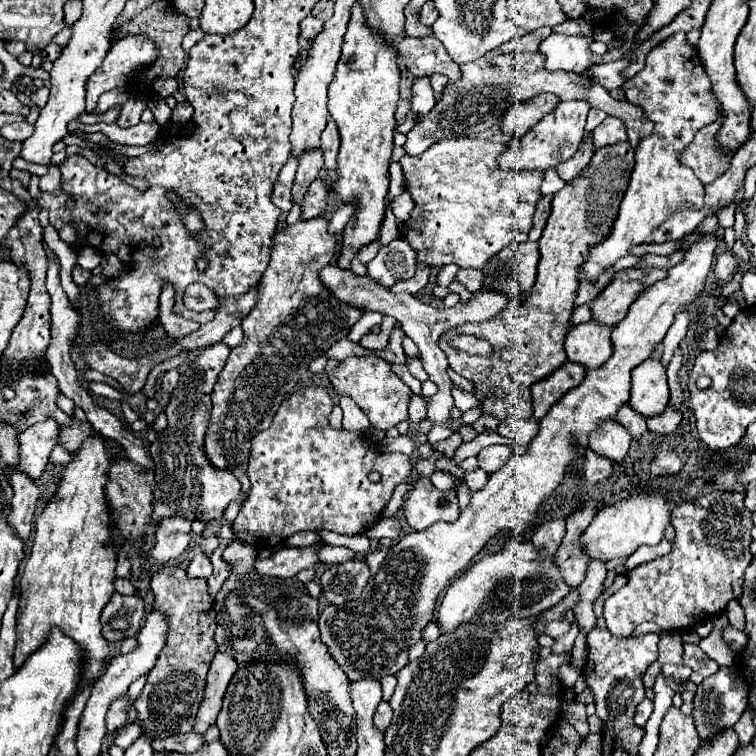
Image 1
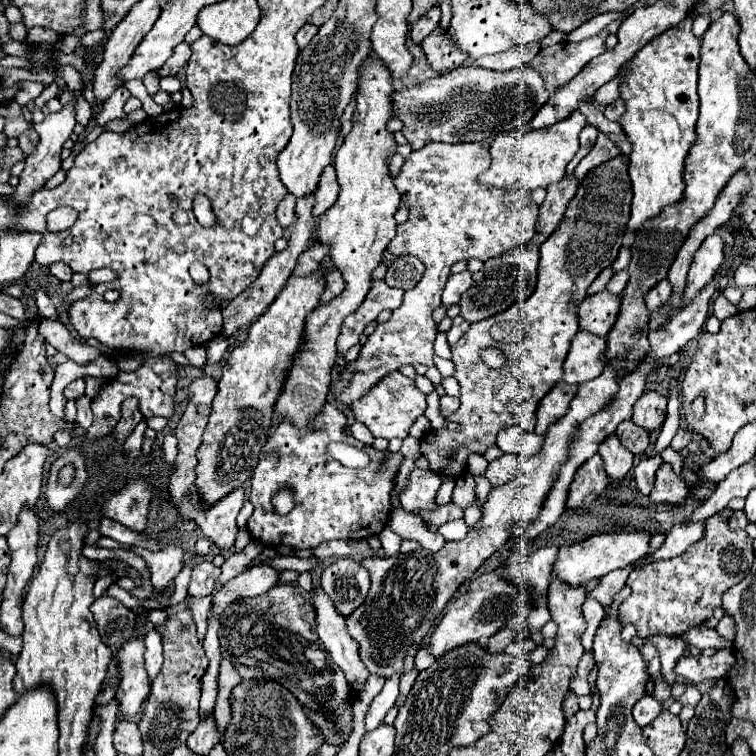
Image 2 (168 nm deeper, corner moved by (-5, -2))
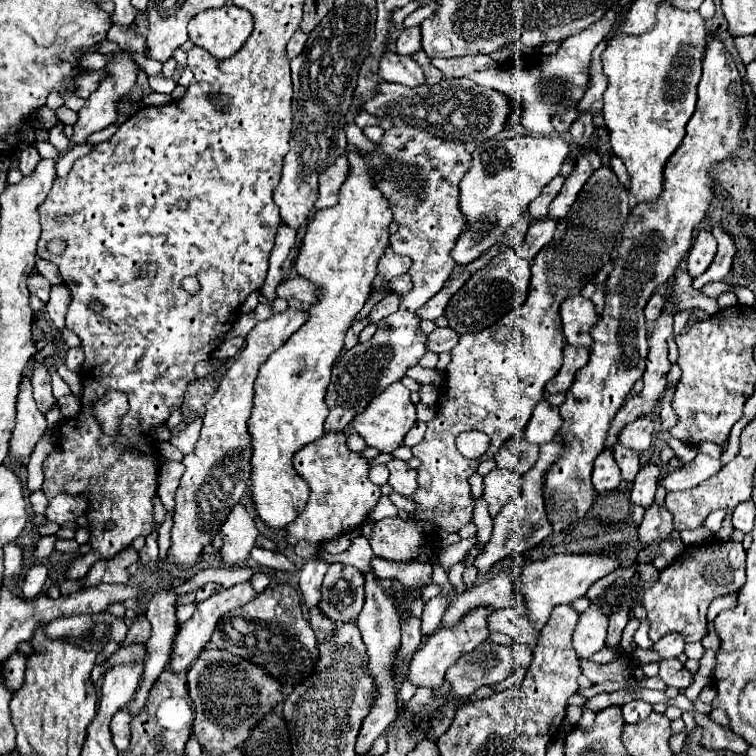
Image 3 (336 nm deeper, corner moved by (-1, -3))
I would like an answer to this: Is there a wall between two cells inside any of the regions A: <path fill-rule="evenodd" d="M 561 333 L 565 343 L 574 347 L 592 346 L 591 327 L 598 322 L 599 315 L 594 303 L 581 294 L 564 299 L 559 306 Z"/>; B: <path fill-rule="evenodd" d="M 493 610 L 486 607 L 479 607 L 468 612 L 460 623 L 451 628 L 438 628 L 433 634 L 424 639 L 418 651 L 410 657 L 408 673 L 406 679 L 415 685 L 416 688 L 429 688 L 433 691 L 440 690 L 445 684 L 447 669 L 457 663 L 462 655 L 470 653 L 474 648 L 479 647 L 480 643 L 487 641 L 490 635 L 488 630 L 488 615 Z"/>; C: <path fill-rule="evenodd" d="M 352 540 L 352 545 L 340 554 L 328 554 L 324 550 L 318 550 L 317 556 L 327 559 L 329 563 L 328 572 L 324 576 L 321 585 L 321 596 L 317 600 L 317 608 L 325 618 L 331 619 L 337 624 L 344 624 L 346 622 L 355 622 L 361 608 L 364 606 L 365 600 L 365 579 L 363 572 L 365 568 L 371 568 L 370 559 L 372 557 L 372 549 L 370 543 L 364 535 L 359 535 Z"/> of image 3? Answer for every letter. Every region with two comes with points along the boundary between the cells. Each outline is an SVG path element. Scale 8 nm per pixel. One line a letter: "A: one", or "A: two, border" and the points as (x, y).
A: one
B: one
C: two, border (331, 564), (333, 562), (352, 564), (362, 572)

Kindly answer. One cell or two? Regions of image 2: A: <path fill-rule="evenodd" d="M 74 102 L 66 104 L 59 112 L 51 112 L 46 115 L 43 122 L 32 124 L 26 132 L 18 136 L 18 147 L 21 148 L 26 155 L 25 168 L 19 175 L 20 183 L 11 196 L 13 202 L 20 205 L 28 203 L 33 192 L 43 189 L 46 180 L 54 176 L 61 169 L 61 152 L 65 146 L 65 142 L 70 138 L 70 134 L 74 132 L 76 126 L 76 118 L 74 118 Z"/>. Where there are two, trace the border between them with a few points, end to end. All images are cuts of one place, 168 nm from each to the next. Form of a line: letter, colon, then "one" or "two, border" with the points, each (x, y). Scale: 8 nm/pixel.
A: two, border (31, 128), (38, 134), (38, 140), (34, 148), (26, 155)

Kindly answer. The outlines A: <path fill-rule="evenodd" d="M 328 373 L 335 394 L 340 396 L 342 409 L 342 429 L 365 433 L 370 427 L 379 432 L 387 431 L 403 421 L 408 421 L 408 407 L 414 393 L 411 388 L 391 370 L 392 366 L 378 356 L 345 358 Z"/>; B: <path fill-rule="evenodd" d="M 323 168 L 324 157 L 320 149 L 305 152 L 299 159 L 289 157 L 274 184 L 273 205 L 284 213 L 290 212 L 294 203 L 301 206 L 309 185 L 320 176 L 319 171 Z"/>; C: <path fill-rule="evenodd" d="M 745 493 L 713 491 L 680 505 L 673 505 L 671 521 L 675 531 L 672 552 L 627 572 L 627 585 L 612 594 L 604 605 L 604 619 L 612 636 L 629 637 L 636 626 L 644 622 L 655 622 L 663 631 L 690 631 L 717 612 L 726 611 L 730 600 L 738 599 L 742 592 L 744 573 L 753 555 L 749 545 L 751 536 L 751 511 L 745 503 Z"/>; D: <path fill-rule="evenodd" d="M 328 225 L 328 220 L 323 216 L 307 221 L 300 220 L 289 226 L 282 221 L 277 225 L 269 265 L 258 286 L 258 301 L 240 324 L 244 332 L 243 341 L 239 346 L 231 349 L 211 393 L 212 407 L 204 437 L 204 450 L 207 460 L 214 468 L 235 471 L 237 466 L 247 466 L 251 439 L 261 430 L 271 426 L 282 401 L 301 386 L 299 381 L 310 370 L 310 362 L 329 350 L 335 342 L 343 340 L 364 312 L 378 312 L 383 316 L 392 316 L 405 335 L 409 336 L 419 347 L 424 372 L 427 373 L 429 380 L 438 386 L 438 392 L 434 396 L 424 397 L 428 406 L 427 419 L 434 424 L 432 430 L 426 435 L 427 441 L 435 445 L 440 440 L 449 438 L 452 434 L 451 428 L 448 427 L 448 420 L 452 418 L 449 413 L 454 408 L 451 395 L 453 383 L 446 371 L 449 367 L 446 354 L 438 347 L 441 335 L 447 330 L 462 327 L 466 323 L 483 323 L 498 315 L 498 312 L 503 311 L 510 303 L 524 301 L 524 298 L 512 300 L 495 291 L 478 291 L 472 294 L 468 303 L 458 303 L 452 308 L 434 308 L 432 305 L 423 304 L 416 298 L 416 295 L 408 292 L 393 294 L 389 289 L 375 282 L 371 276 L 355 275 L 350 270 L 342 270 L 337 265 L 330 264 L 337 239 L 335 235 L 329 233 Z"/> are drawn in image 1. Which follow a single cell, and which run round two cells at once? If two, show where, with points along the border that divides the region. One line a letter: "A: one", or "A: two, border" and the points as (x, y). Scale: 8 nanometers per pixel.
A: two, border (340, 397), (347, 395), (366, 415), (371, 426)
B: two, border (297, 159), (297, 168), (290, 187), (290, 199), (293, 203)
C: one
D: two, border (329, 264), (318, 272), (319, 279), (338, 299), (364, 311)

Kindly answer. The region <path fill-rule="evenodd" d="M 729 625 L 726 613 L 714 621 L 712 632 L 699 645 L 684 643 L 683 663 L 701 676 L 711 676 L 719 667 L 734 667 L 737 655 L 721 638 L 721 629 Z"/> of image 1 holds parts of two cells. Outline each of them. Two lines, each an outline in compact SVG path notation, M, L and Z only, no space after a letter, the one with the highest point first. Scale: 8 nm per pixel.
M726 613L714 621L714 627L712 632L706 638L702 638L699 641L701 650L709 656L712 660L715 660L719 667L734 667L737 655L725 644L721 638L721 629L723 630L729 625Z
M684 643L683 663L693 672L701 674L701 676L711 676L719 670L719 664L709 658L700 646L692 643Z

